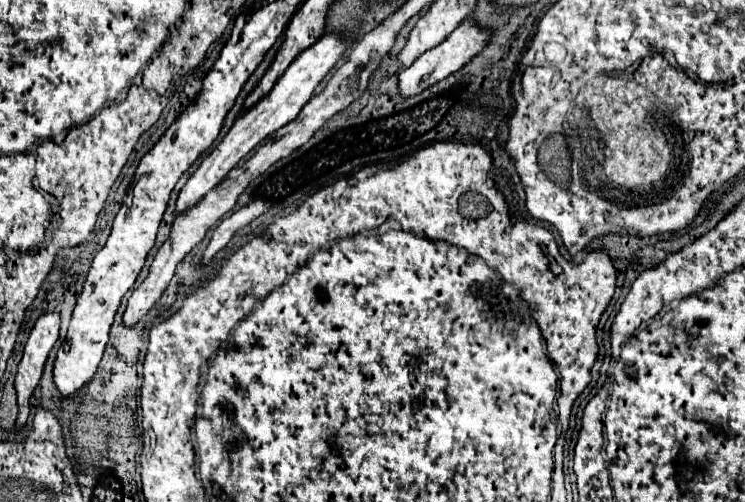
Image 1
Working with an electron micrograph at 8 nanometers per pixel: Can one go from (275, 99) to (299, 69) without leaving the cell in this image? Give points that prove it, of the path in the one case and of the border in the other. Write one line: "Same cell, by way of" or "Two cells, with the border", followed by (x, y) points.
Same cell, by way of (290, 85)

